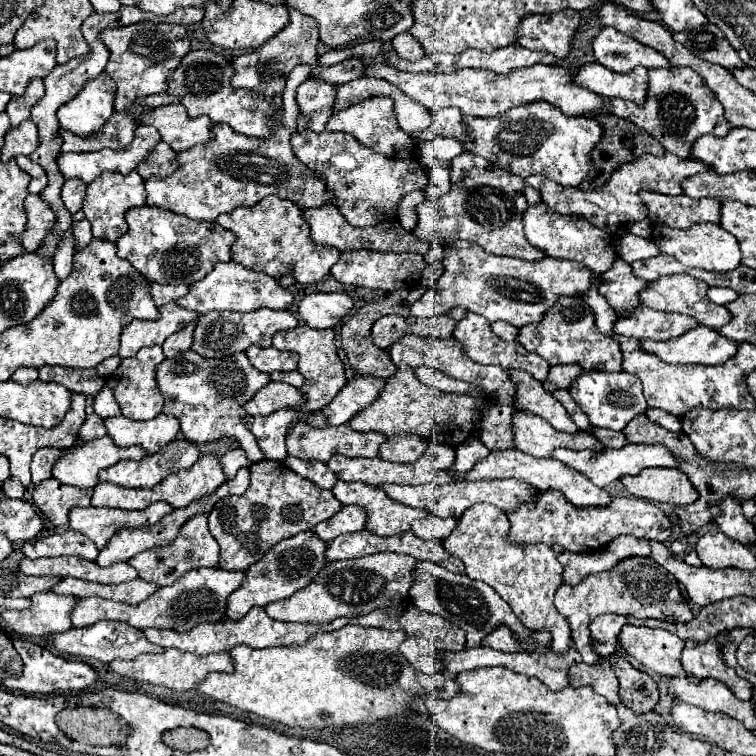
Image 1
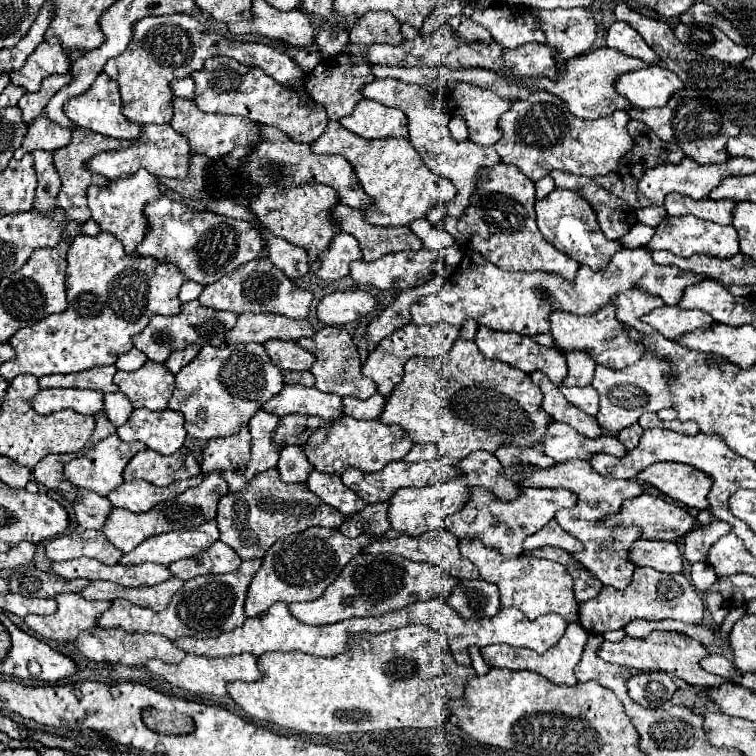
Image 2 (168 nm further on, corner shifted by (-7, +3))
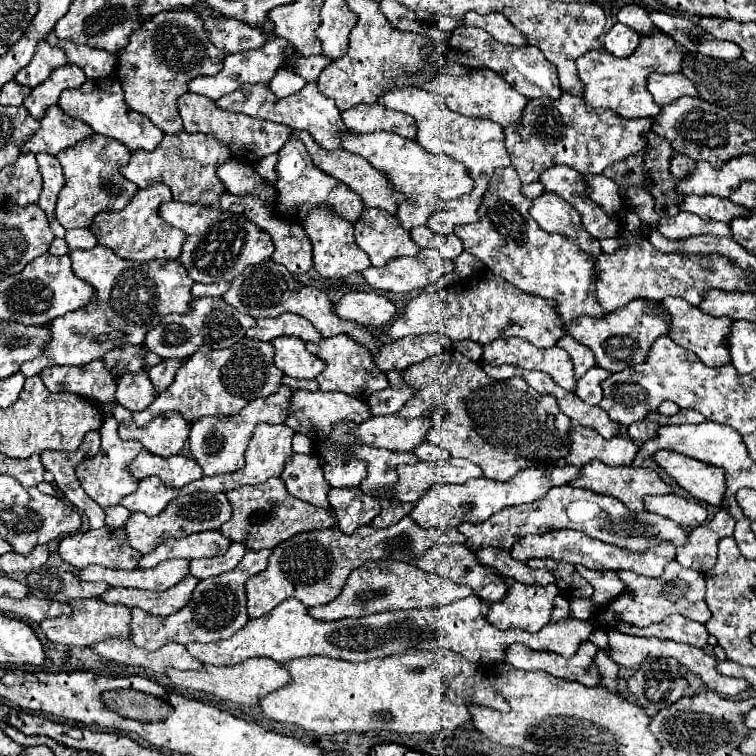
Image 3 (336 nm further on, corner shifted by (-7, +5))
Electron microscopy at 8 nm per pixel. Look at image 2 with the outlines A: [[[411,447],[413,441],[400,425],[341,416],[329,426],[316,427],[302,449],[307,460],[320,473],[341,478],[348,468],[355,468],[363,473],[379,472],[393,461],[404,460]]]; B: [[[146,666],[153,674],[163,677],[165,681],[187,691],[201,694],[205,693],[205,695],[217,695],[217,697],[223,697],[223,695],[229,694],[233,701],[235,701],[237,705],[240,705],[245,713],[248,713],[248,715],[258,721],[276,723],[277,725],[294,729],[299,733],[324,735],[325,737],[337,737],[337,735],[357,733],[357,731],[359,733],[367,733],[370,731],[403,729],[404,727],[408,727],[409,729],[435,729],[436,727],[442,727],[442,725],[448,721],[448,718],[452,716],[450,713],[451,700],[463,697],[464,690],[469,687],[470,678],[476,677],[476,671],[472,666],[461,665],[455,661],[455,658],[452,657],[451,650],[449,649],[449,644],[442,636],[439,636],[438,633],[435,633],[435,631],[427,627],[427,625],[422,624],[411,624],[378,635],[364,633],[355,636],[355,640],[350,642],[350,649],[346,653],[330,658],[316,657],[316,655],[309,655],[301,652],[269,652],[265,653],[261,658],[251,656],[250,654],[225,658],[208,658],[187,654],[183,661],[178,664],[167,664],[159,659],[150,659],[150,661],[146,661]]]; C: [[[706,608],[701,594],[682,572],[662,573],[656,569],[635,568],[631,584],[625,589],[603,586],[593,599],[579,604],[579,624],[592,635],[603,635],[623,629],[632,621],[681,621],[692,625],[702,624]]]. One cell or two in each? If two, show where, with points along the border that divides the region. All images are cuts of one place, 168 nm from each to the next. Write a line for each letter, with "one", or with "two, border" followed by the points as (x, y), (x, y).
A: one
B: two, border (258, 658), (257, 666), (262, 675), (253, 681), (235, 680), (227, 687), (228, 693)
C: one

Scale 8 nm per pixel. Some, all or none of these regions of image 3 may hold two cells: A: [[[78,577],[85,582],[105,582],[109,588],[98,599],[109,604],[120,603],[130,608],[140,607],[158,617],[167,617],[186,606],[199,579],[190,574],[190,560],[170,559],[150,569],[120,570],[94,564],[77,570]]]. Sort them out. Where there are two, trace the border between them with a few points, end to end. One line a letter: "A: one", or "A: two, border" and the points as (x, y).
A: two, border (190, 574), (164, 590), (110, 586)

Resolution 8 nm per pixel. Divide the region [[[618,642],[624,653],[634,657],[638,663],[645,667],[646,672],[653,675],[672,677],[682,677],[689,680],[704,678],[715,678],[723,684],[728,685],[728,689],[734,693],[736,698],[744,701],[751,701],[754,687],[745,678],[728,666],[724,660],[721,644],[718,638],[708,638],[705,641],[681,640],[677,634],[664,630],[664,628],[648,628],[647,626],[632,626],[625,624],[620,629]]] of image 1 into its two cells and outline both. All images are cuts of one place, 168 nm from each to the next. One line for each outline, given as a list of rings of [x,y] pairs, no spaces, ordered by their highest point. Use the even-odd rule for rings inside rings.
[[[625,624],[620,629],[618,642],[624,653],[634,657],[653,675],[682,677],[692,680],[681,664],[685,641],[664,628],[648,628]]]
[[[708,638],[705,641],[686,640],[681,653],[681,664],[691,674],[692,680],[715,678],[727,684],[736,698],[751,701],[754,690],[752,683],[740,678],[734,668],[728,666],[718,638]]]

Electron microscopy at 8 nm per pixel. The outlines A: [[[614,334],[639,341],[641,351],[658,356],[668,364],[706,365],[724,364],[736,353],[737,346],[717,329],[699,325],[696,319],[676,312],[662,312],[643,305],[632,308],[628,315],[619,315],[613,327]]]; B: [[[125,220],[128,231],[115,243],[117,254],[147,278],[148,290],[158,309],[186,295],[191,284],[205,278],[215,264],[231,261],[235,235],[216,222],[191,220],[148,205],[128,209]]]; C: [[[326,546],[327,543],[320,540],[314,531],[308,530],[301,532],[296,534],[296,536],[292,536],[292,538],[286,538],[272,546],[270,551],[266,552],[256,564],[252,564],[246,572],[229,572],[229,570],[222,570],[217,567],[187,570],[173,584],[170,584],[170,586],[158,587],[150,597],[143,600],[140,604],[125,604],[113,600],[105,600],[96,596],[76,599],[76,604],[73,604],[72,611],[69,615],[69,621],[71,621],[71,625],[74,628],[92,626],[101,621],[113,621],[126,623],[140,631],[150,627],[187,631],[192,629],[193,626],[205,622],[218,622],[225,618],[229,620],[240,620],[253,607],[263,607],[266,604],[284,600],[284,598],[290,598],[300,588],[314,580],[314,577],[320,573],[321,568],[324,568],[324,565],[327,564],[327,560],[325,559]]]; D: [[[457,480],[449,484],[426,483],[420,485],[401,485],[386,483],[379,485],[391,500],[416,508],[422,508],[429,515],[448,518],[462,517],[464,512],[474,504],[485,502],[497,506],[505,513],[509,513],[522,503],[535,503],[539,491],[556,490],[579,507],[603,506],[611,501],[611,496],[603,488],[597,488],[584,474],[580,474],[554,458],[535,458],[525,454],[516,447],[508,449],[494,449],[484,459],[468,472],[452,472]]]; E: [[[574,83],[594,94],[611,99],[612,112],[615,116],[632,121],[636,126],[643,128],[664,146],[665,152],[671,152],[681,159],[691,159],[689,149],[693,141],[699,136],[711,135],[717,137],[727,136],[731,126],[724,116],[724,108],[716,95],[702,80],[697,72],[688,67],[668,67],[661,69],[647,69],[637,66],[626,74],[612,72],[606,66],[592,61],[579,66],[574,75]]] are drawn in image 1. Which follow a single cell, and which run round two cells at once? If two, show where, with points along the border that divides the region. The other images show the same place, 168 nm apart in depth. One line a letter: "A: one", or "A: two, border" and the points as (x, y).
A: two, border (698, 325), (669, 339), (643, 339), (639, 341)
B: two, border (149, 281), (165, 284), (181, 283), (188, 287)
C: two, border (245, 572), (240, 586), (226, 599), (225, 617)
D: two, border (457, 481), (511, 477), (529, 483), (539, 490)
E: two, border (648, 69), (647, 87), (642, 103), (639, 104), (621, 97), (611, 99)

